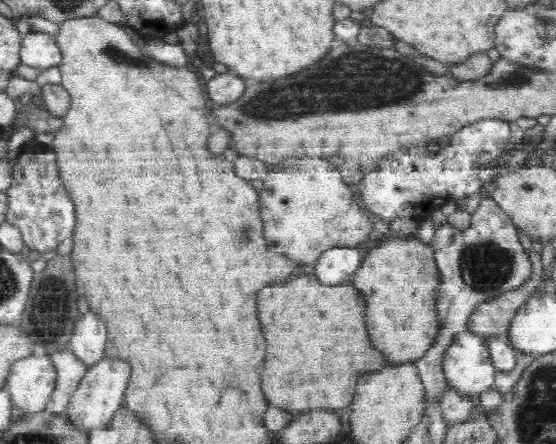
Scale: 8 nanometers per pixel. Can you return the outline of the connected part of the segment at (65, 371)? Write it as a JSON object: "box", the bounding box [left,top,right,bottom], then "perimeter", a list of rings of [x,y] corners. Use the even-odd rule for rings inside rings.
{"box":[44,350,88,414],"perimeter":[[[67,350],[54,351],[51,358],[58,370],[58,381],[44,411],[51,414],[65,414],[68,402],[84,379],[88,367]]]}

